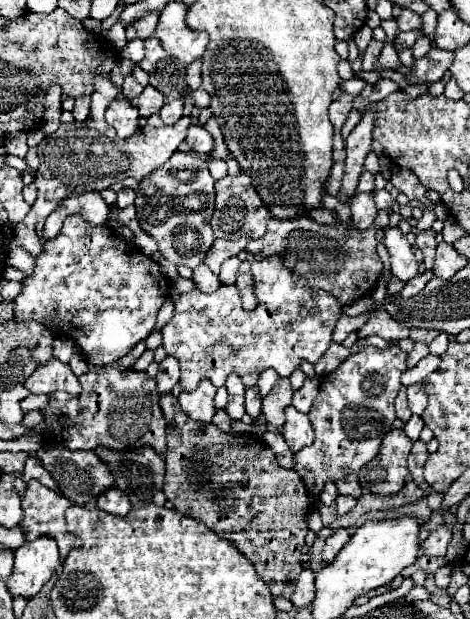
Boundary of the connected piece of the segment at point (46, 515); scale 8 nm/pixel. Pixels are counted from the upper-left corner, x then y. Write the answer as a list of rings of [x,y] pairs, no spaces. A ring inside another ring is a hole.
[[[32,479],[22,497],[24,519],[20,527],[24,531],[26,541],[34,541],[38,537],[52,537],[58,543],[60,557],[66,557],[70,549],[76,549],[78,545],[82,545],[82,541],[78,541],[78,537],[74,537],[66,529],[64,511],[70,505],[72,503],[64,495]]]

